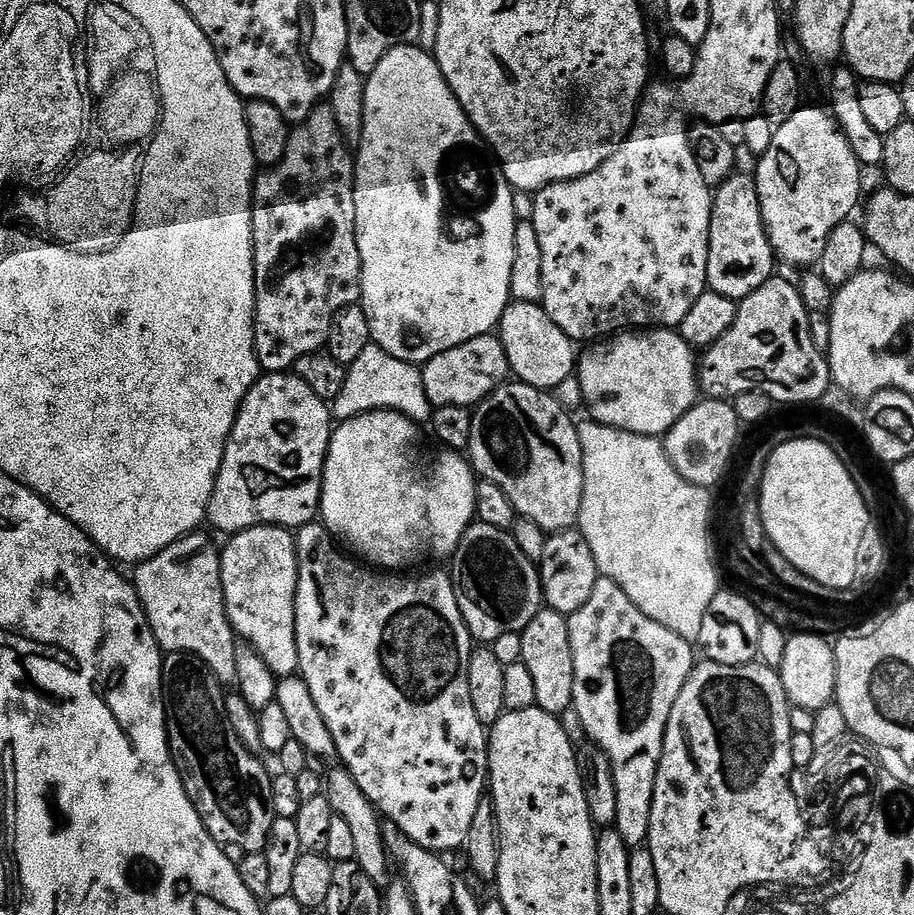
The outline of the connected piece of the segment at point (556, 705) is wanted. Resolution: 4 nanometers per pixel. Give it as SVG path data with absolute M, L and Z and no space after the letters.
M555 614L540 616L520 636L520 659L525 670L534 678L535 707L557 718L563 717L564 711L572 708L572 692L575 690L572 673L572 648L568 645L568 621Z

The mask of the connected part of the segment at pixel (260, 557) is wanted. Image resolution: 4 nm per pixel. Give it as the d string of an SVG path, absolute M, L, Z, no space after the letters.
M259 524L257 528L229 535L225 553L220 556L220 581L228 623L232 625L233 633L244 642L275 642L280 636L296 636L296 628L288 628L288 624L296 624L296 603L288 604L288 600L296 600L296 593L288 592L284 580L280 580L276 531L275 527Z

